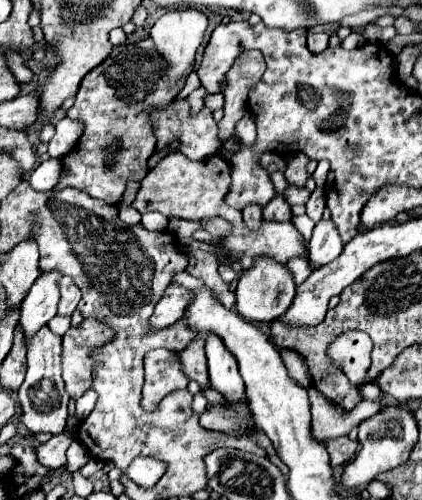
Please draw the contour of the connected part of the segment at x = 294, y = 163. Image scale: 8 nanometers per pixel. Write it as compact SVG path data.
M301 152L294 154L288 161L284 172L287 181L298 187L305 187L309 175L306 171L306 165L309 158Z

